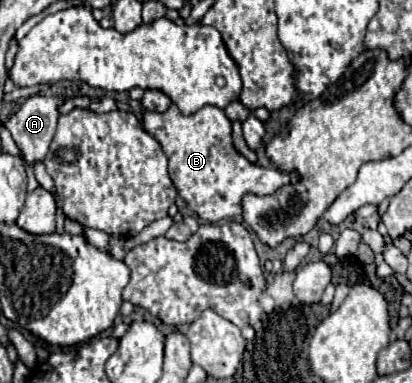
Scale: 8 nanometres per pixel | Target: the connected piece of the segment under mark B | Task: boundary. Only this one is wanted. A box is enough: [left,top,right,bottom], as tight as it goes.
[141,104,301,222]

